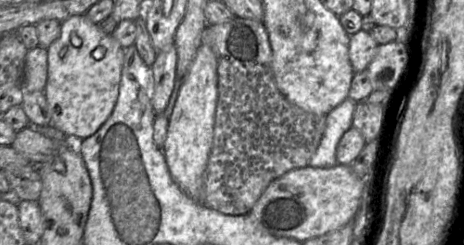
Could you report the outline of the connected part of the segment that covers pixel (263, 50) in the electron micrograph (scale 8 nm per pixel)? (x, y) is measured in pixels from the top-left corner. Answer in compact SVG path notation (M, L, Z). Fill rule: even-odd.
M235 17L231 21L221 24L209 24L202 31L202 43L209 45L217 58L218 97L215 111L213 145L203 176L203 200L201 204L223 214L245 215L251 212L256 202L273 180L281 177L290 170L308 166L310 159L316 152L323 137L326 127L326 115L307 112L292 104L280 92L272 71L272 50L269 43L268 33L263 22L248 18Z

